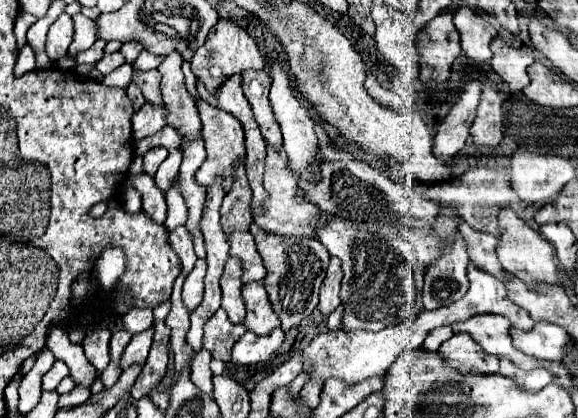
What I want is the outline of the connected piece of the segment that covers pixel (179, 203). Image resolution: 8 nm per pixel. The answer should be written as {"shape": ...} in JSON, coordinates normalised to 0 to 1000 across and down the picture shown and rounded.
{"shape":[[[306,421],[303,435],[296,440],[296,450],[285,464],[289,478],[289,526],[285,526],[285,545],[299,550],[310,536],[324,531],[324,488],[320,474],[313,464],[313,426]]]}

